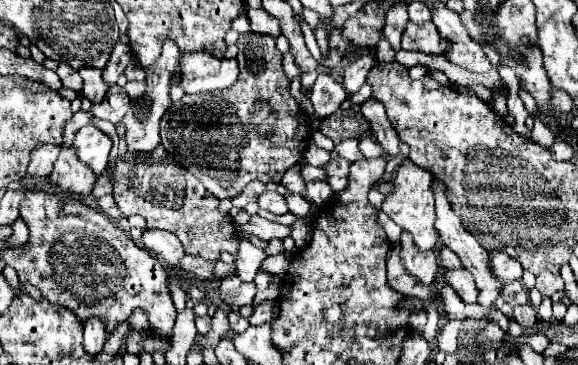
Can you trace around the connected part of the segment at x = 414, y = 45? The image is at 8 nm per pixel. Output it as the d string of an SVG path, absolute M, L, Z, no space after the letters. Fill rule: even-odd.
M425 22L425 24L407 24L405 32L403 32L403 40L401 46L405 50L415 50L415 52L425 52L425 54L447 54L451 50L451 42L445 40L439 30L435 28L433 22Z

